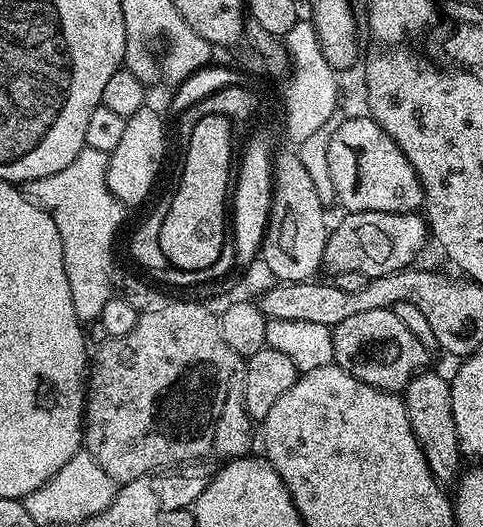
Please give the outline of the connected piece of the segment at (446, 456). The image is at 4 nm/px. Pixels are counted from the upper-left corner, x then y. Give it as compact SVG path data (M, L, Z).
M423 370L408 382L404 390L406 413L408 422L412 426L412 434L416 434L416 442L420 442L420 450L424 450L424 462L428 462L428 470L432 470L439 484L450 486L459 479L464 453L462 445L458 443L456 418L452 418L450 381L445 375L437 376L430 371Z

